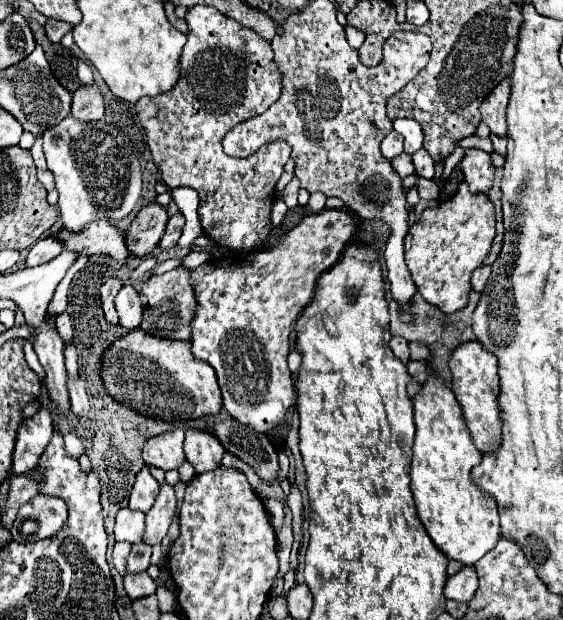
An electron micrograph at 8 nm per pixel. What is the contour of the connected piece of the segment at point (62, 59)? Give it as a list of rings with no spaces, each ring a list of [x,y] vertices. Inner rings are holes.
[[[28,20],[30,28],[34,32],[36,42],[44,48],[46,52],[46,60],[50,62],[50,68],[56,76],[56,80],[70,92],[74,92],[76,88],[80,88],[78,76],[76,76],[76,66],[78,66],[78,58],[74,56],[74,52],[70,48],[64,48],[62,44],[54,44],[48,40],[44,28],[38,24],[38,20]]]

